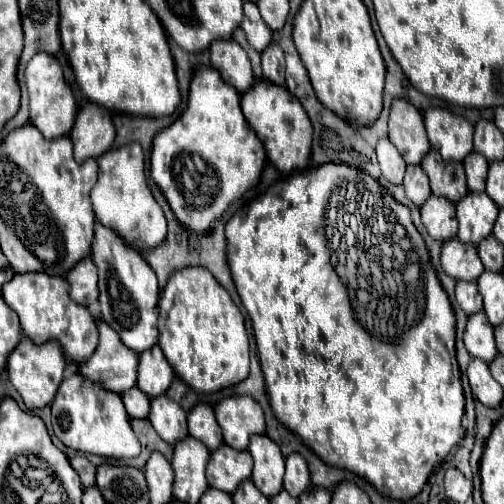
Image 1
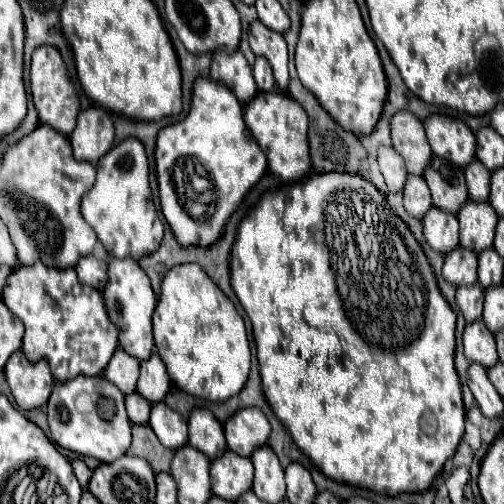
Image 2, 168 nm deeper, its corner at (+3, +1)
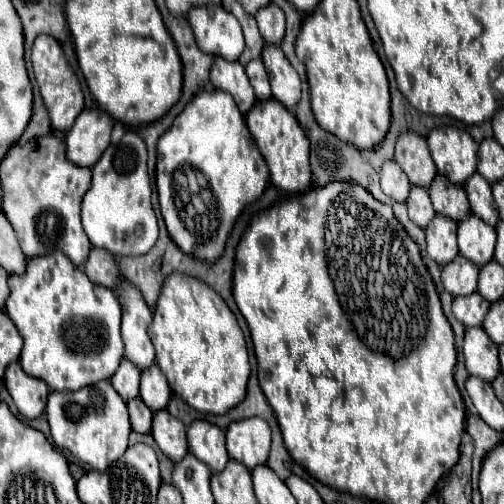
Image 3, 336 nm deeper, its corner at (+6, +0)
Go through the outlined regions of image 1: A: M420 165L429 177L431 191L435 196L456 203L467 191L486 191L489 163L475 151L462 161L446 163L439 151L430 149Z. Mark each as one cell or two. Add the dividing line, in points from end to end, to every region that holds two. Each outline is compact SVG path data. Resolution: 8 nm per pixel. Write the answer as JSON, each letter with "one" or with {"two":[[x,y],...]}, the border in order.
{"A":{"two":[[462,161],[465,176],[468,190]]}}

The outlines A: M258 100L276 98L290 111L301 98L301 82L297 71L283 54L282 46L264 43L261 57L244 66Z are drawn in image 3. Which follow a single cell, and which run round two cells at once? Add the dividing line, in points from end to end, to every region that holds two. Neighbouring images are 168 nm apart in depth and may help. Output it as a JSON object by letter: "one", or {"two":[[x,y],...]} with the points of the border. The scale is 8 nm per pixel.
{"A":{"two":[[260,58],[269,80],[272,96]]}}

